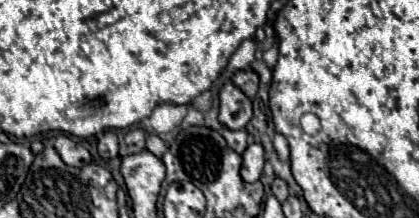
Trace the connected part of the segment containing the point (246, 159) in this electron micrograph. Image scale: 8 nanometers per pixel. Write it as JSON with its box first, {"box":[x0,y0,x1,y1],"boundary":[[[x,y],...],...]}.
{"box":[241,142,265,182],"boundary":[[[253,142],[247,146],[243,152],[243,168],[241,168],[241,178],[247,182],[257,182],[265,164],[265,150],[259,142]]]}

